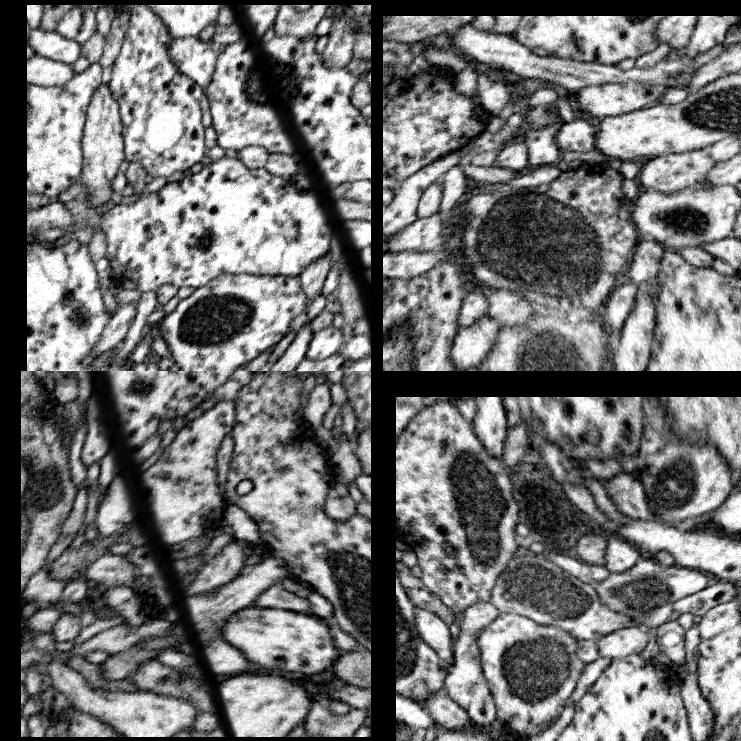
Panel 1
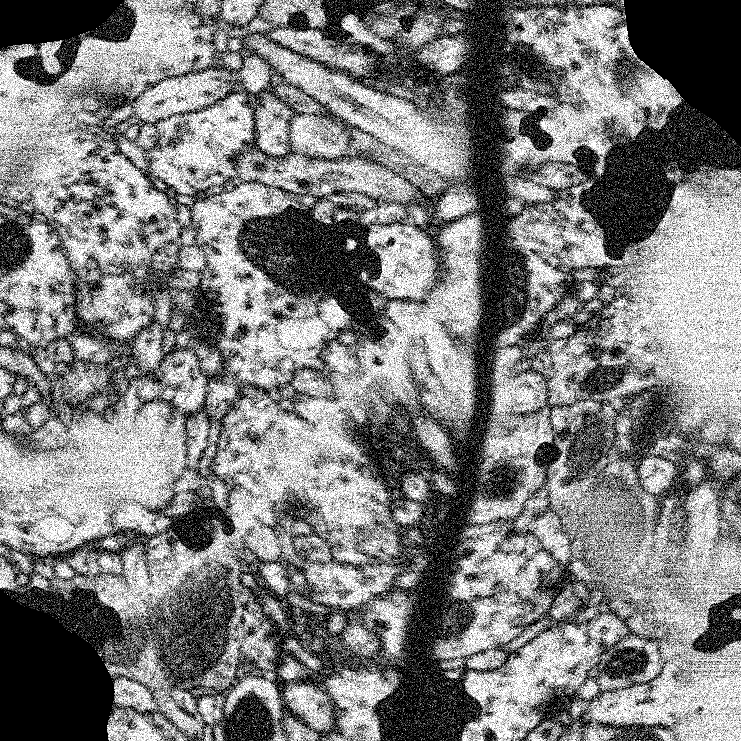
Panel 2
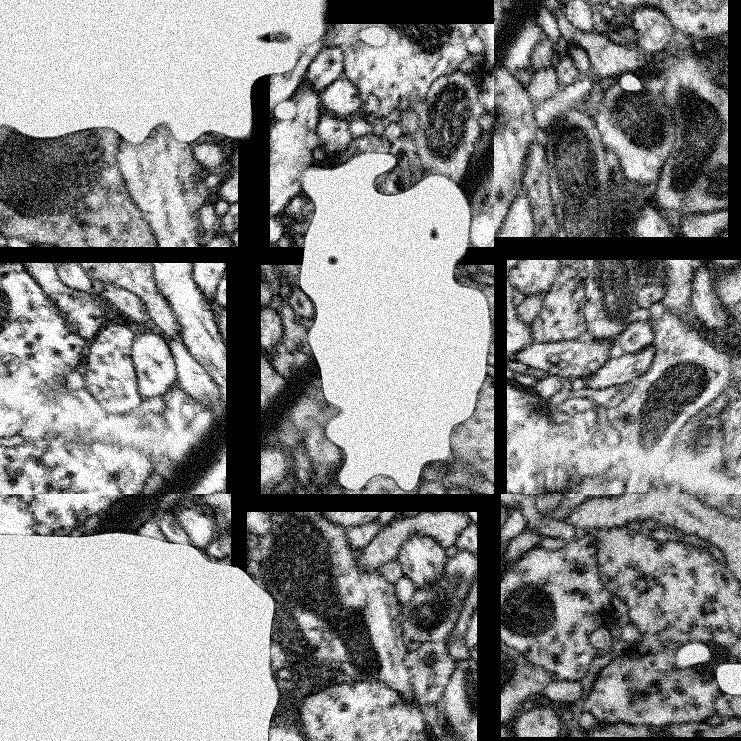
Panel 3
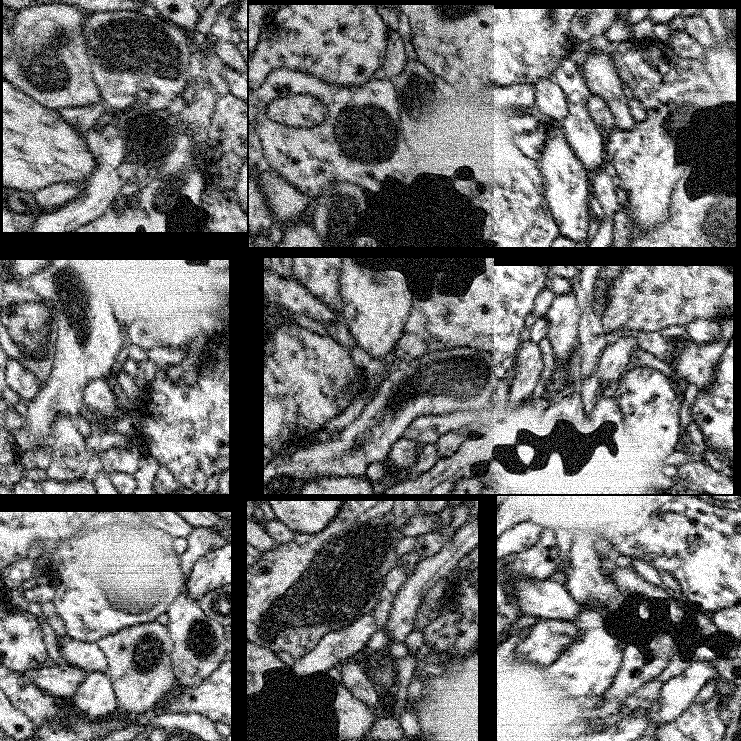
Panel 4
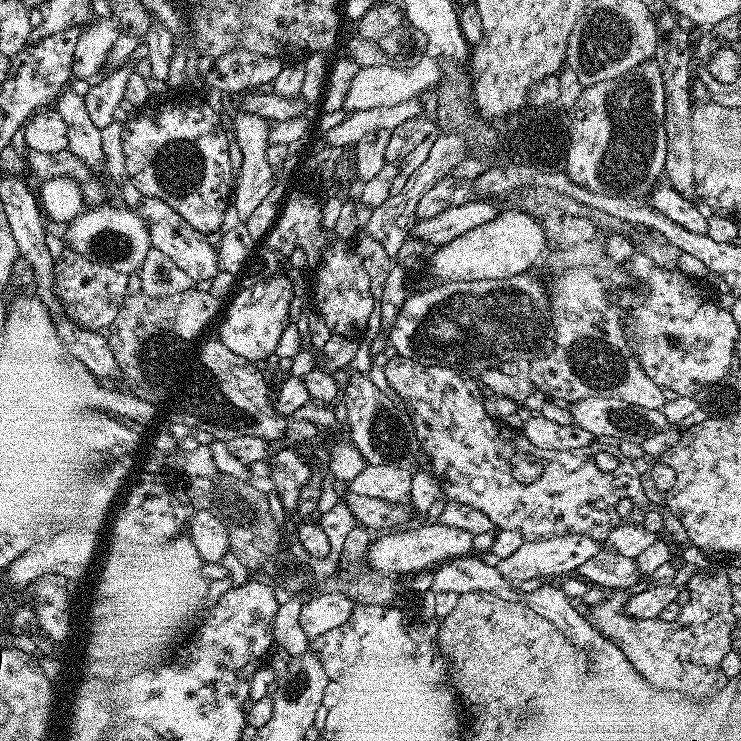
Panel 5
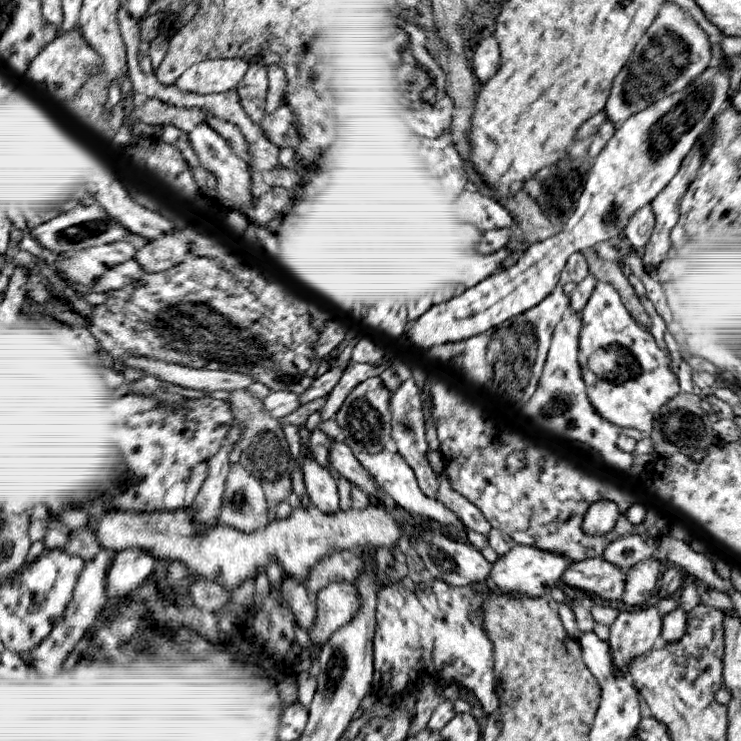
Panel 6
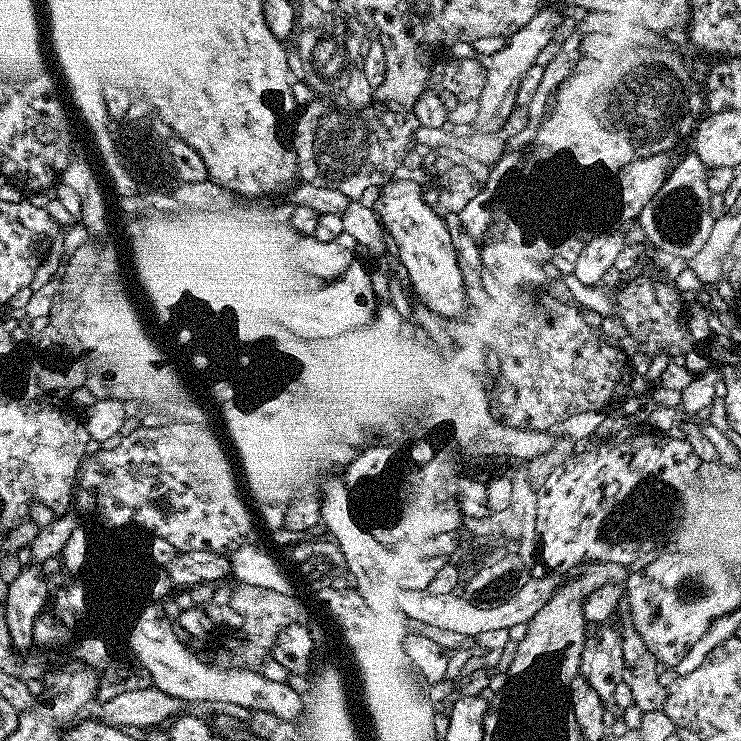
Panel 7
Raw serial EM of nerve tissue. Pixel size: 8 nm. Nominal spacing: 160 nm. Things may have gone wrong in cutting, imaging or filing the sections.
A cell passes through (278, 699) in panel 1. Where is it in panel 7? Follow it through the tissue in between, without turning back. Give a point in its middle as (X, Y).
(424, 245)

